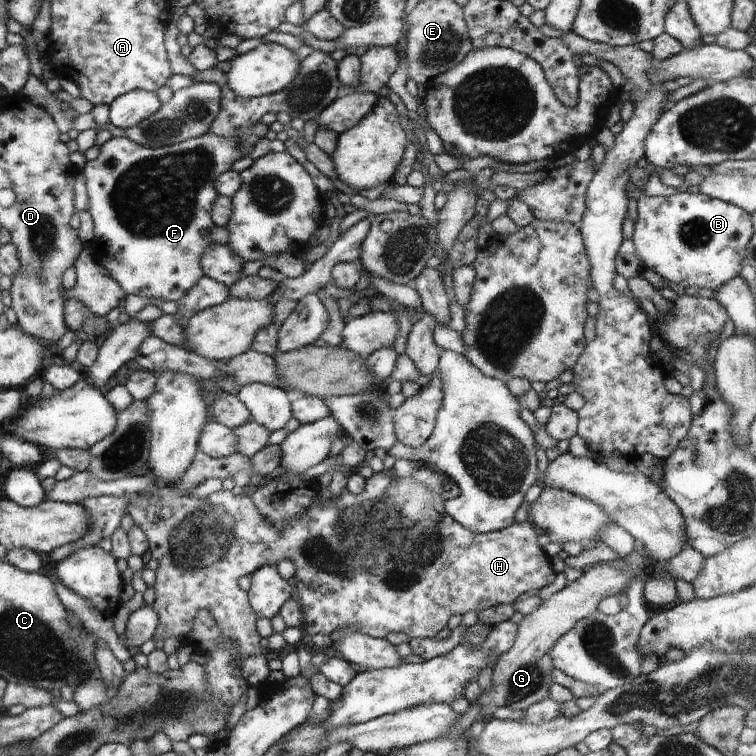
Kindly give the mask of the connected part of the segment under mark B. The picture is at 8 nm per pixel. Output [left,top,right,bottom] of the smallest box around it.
[627,182,755,293]

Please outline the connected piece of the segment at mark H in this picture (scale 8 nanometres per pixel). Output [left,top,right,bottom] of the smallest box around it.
[45,459,556,709]

